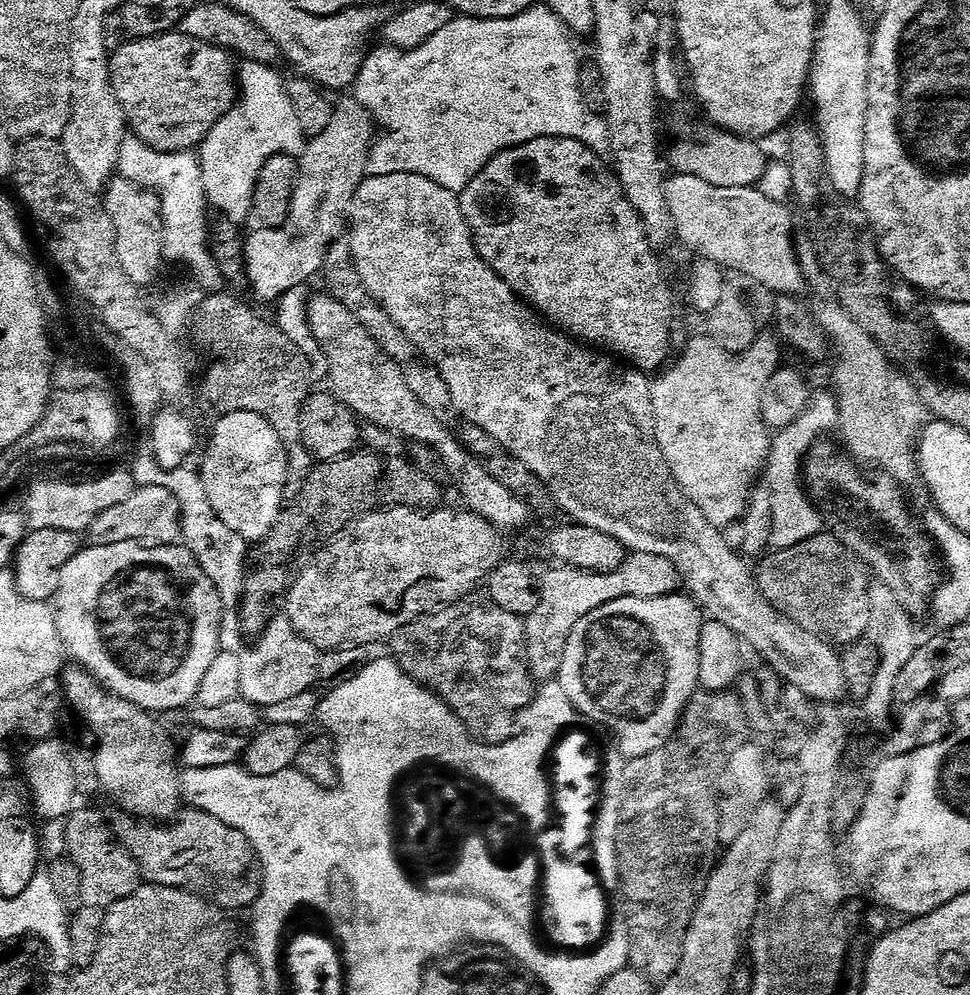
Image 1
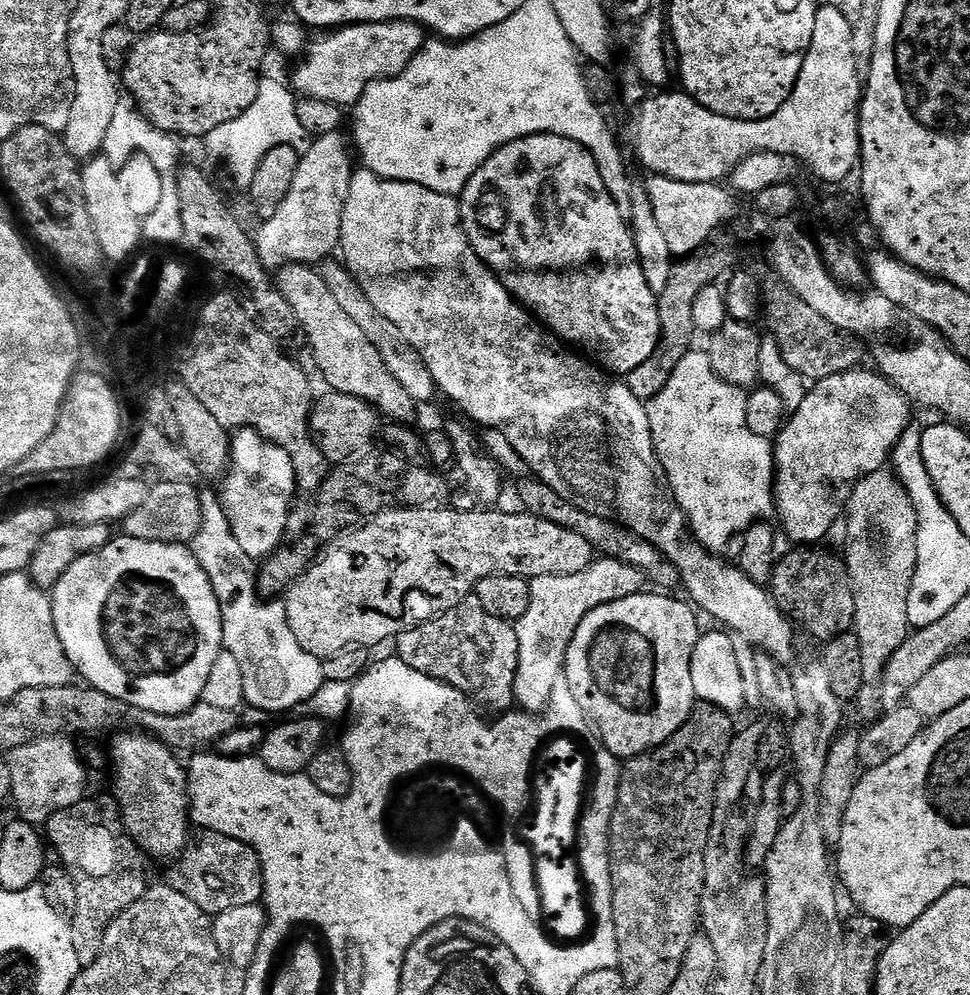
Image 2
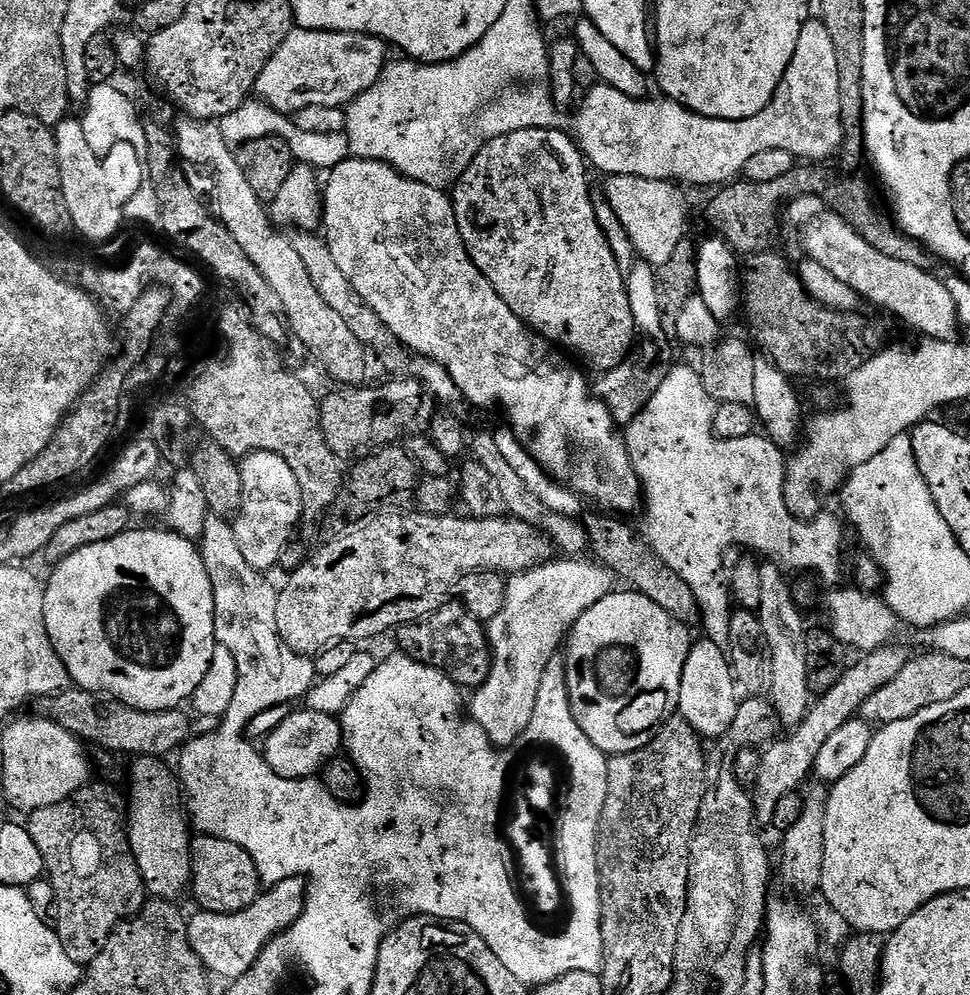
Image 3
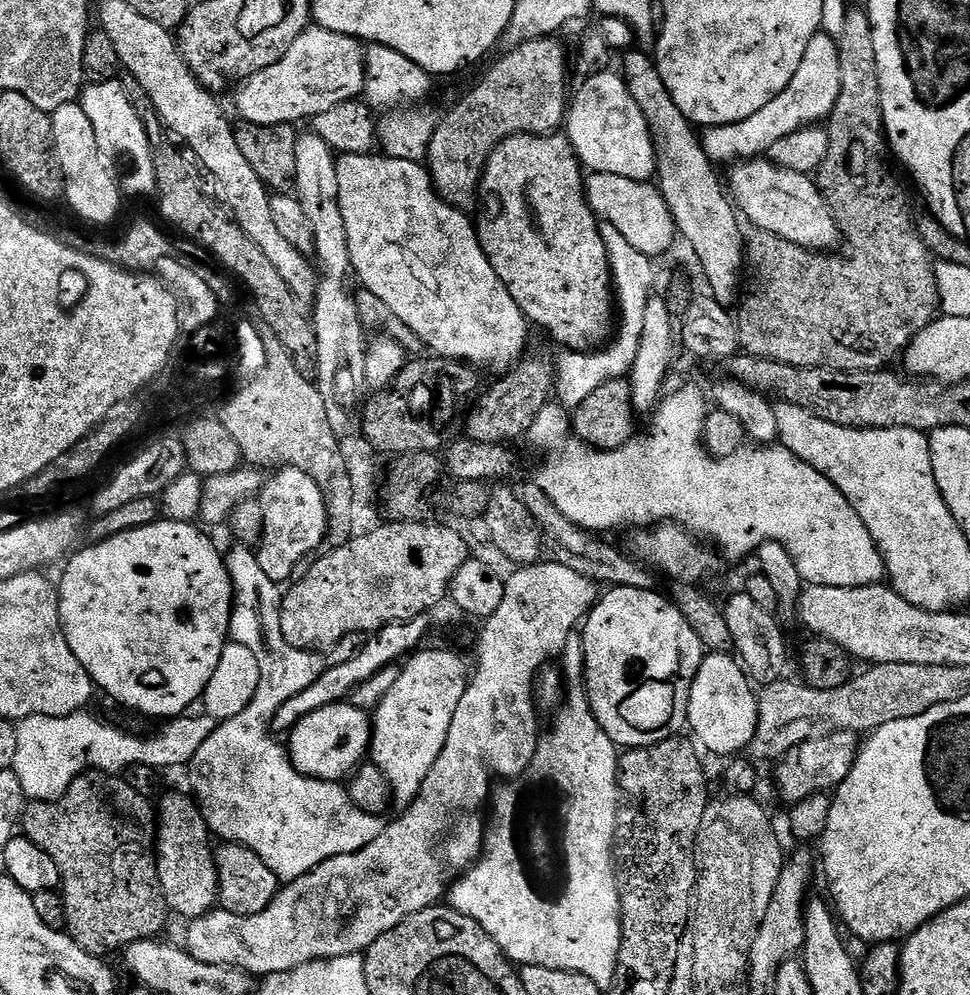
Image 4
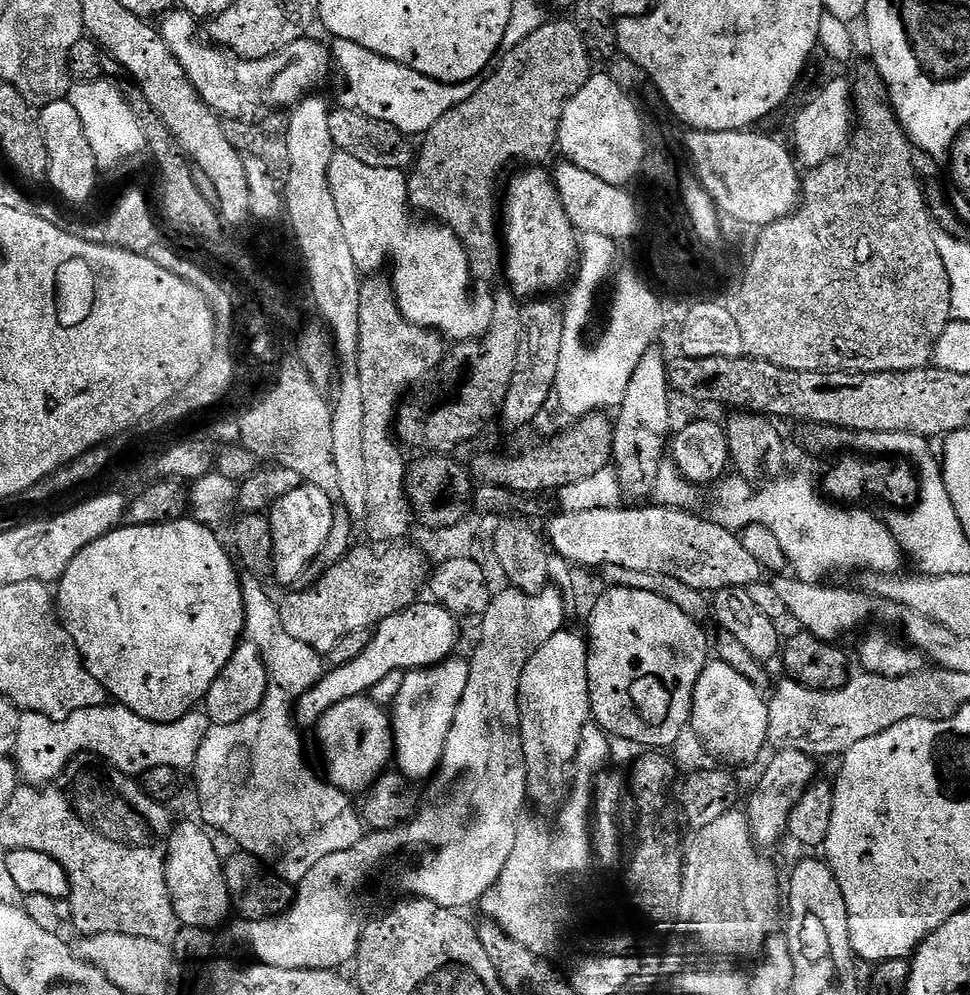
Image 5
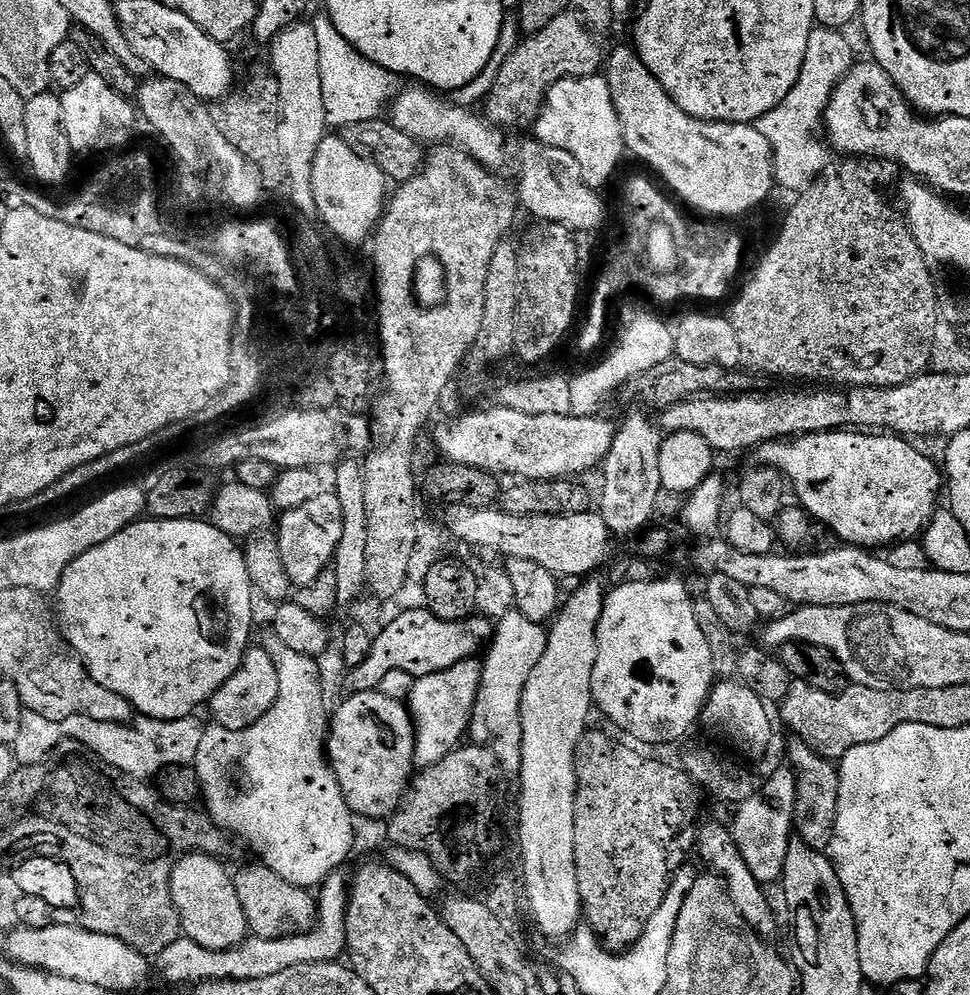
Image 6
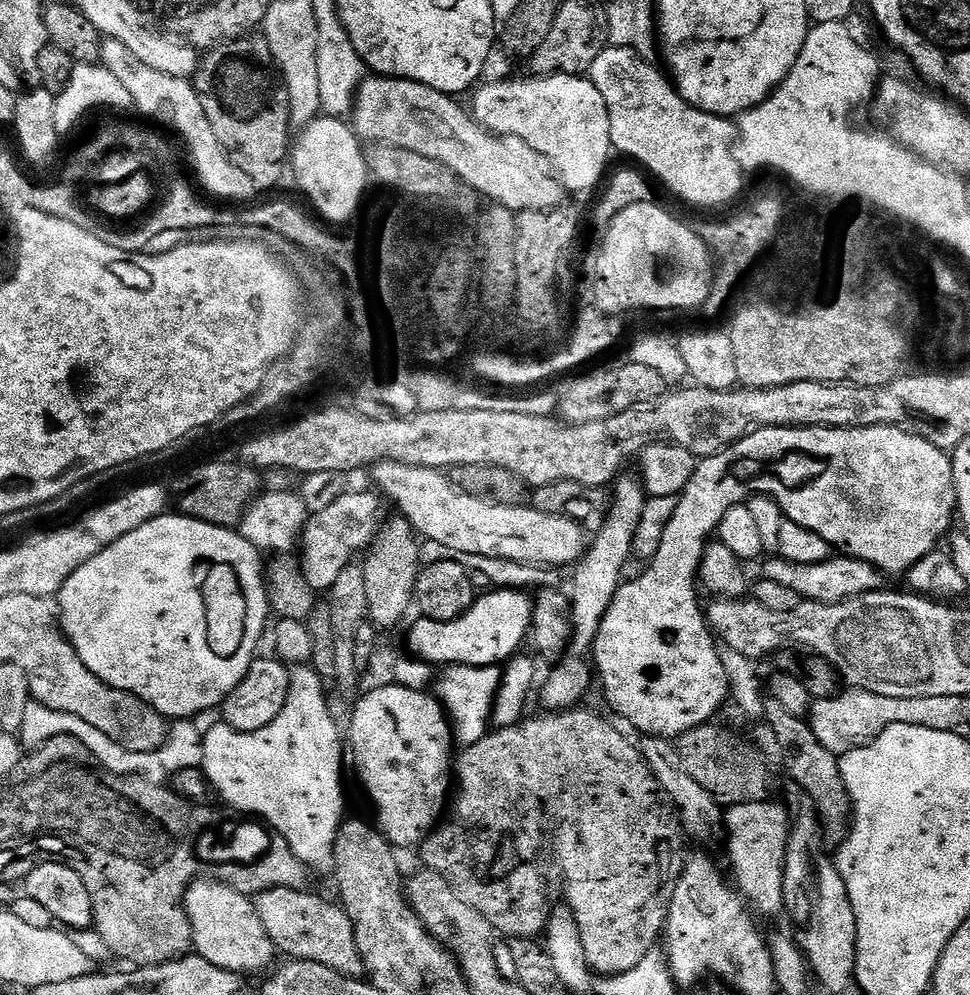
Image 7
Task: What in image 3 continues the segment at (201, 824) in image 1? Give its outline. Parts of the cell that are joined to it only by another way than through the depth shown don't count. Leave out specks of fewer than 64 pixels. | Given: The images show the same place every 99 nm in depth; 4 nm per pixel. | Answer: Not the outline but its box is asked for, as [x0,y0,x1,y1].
[190,834,262,915]

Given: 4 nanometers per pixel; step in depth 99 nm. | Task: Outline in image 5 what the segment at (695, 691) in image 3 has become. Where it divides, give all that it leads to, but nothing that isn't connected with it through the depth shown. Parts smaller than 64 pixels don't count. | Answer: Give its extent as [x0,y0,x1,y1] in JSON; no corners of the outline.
[690,659,769,766]

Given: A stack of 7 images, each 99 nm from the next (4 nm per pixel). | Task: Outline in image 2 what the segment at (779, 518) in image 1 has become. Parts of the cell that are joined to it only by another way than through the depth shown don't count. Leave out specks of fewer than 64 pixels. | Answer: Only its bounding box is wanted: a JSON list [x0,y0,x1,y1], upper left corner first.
[774,370,914,546]

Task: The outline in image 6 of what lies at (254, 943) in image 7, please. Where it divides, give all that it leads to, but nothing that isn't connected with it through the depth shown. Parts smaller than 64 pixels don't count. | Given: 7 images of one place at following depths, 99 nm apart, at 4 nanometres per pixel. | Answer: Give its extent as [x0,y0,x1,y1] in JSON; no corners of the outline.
[170,852,248,951]

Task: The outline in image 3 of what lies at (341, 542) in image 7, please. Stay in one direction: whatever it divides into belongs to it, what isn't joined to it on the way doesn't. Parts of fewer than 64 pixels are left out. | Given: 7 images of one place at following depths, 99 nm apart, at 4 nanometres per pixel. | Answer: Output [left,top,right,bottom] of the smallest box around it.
[234,452,306,574]

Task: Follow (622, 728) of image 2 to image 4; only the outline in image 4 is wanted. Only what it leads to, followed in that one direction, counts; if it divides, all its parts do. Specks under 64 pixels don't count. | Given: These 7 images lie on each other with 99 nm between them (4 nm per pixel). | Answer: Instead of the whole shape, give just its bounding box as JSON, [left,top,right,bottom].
[582,587,706,750]

